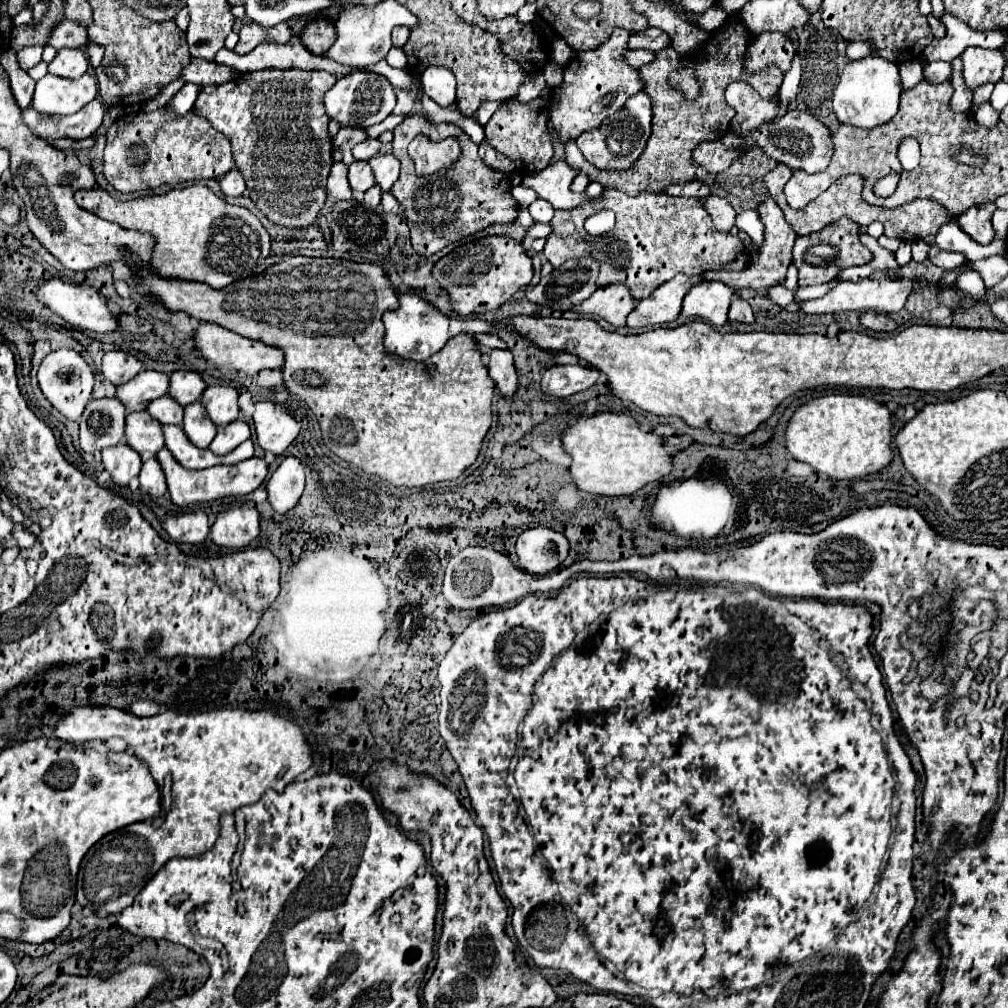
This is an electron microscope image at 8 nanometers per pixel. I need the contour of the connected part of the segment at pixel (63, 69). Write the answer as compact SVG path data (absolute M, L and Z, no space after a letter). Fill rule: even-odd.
M62 49L54 57L54 61L48 65L48 73L68 79L78 79L88 69L88 59L82 53L82 49Z

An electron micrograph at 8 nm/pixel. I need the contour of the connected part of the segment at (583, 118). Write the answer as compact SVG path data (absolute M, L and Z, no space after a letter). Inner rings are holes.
M616 29L606 43L592 51L576 53L576 57L564 67L564 81L560 87L552 89L550 97L550 123L562 143L576 139L590 129L598 129L598 125L610 117L610 113L618 113L628 97L640 91L642 83L638 71L622 61L626 41L628 31Z

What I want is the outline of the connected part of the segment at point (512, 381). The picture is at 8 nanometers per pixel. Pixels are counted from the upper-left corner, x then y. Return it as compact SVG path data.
M492 349L490 359L488 359L488 371L500 395L512 397L516 391L516 371L514 371L510 349Z

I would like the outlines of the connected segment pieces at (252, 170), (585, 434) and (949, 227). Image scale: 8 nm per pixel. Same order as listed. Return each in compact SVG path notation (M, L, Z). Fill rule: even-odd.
M262 69L242 73L236 81L224 85L202 87L194 103L194 113L206 117L214 129L224 133L234 147L234 161L242 173L252 203L274 225L286 229L310 227L326 199L326 177L332 165L332 139L328 135L330 117L324 111L322 95L336 83L334 73L302 71L302 69Z
M596 413L578 417L574 425L568 425L560 435L564 451L572 463L568 467L570 477L580 491L594 495L632 495L640 487L652 481L660 481L672 469L670 455L662 447L662 439L644 433L640 425L620 413Z
M950 221L940 227L934 245L946 251L956 251L968 257L968 261L978 261L990 255L1004 255L1006 253L1006 241L1004 239L994 239L990 245L978 245L968 233L960 229L956 221Z

